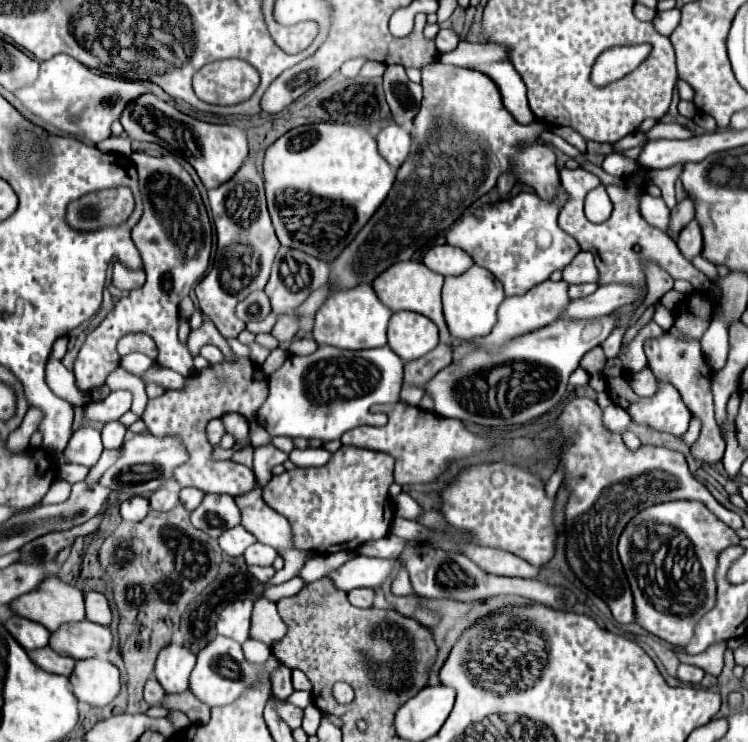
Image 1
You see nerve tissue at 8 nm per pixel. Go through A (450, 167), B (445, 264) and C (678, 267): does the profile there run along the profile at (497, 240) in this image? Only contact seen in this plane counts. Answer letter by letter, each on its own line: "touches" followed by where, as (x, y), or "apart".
A: touches (546, 198)
B: touches (462, 250)
C: touches (557, 220)

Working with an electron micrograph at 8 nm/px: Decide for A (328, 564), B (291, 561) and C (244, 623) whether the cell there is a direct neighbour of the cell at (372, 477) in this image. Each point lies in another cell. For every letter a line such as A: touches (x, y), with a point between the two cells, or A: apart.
A: touches (334, 552)
B: touches (304, 549)
C: apart

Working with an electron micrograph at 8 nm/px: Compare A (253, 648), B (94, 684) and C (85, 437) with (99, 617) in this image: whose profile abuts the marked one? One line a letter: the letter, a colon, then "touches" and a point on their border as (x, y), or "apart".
A: apart
B: apart
C: apart

